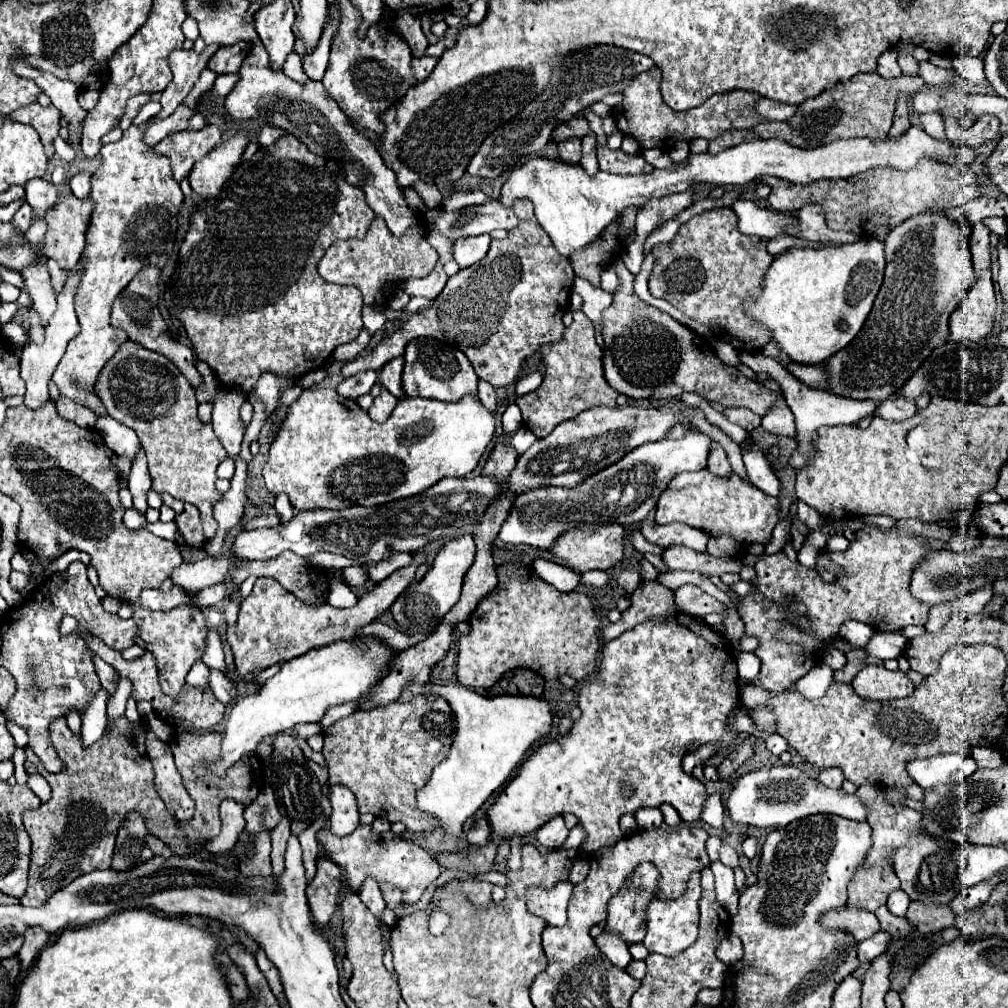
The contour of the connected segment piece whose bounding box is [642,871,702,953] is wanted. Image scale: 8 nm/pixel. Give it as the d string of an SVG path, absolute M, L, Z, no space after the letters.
M692 873L690 881L688 881L688 889L686 893L680 897L680 901L650 901L648 903L648 915L646 915L646 927L648 933L644 937L644 947L648 951L656 951L656 953L680 953L684 951L688 945L694 943L694 939L698 937L699 925L699 899L700 899L700 873Z

